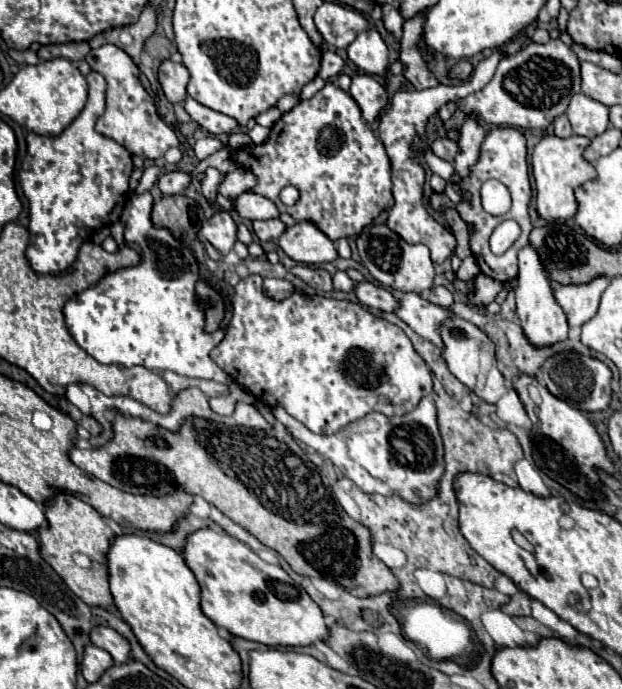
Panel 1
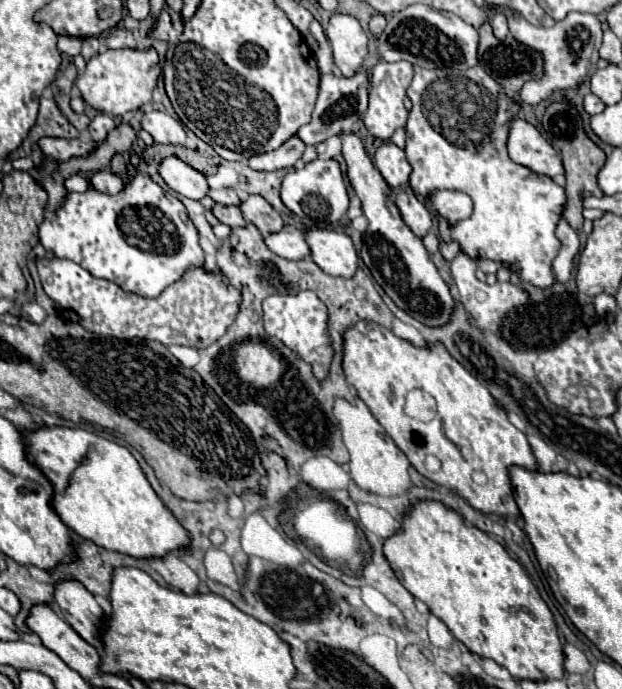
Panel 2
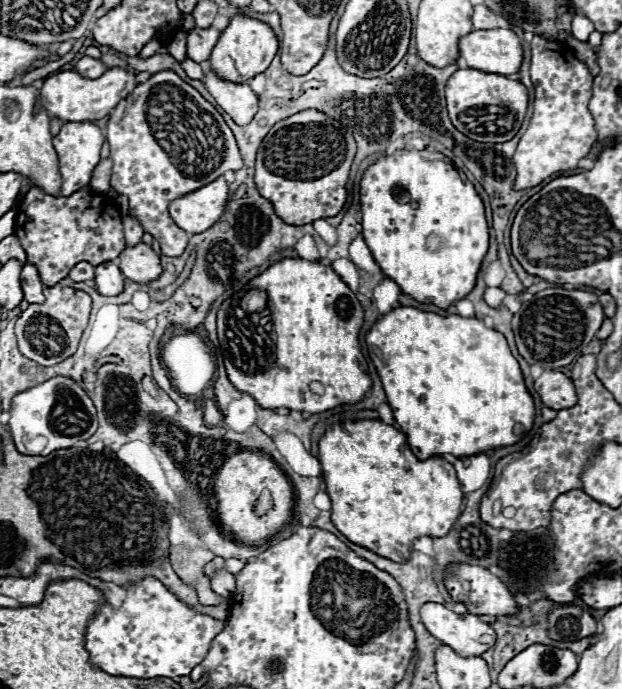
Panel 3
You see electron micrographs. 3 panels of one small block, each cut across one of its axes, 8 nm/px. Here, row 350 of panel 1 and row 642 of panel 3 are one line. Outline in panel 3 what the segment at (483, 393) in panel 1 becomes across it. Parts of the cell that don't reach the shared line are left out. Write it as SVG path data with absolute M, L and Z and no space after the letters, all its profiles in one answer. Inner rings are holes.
M424 604L420 610L426 630L456 654L482 656L496 642L492 626L476 614L456 614L442 604Z

